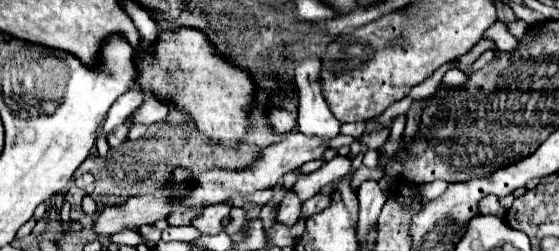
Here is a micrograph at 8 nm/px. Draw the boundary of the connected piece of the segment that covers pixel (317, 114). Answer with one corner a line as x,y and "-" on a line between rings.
306,59
296,67
296,87
298,87
298,125
306,135
318,135
332,139
340,133
340,121
332,117
332,111
322,97
320,89
320,63
318,59

